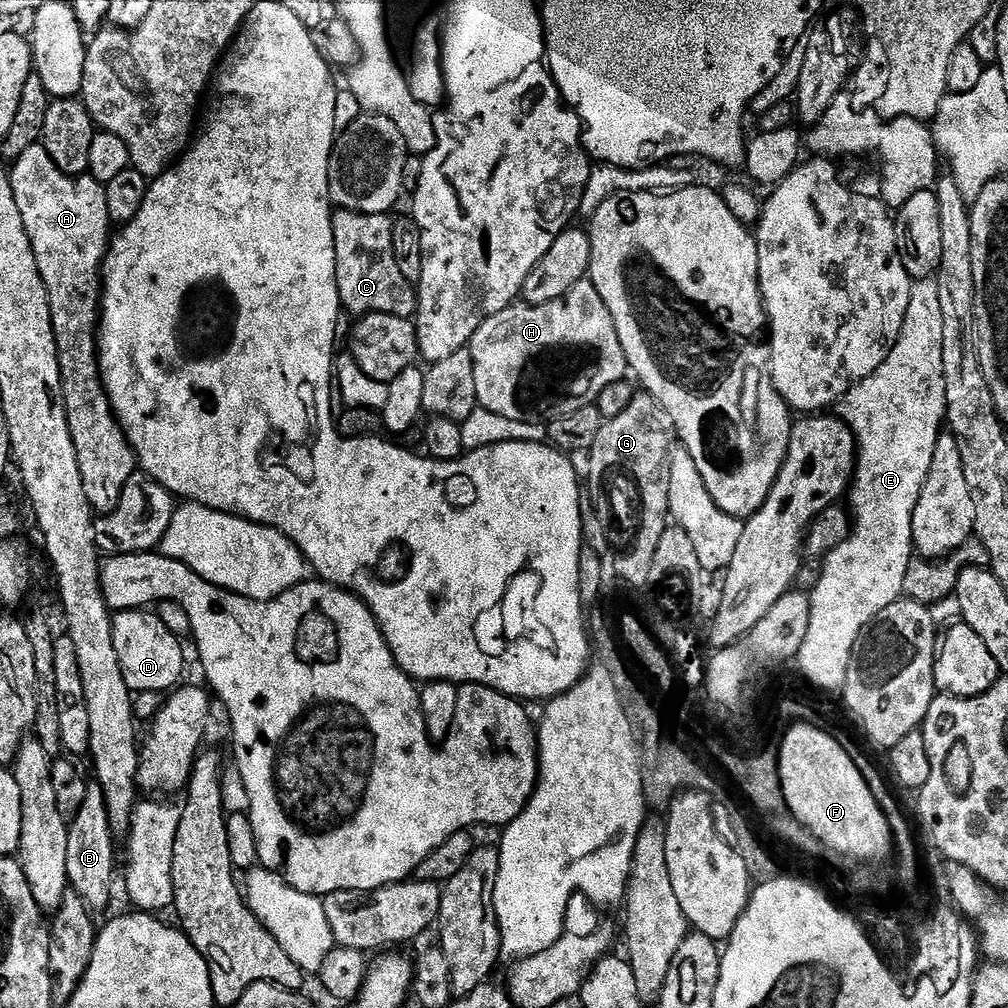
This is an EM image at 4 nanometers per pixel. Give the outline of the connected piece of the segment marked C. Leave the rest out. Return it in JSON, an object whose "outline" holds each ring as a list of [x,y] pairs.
{"outline":[[[333,211],[332,234],[336,251],[336,285],[341,305],[355,314],[381,312],[409,318],[416,315],[416,289],[398,270],[394,258],[391,215],[362,216],[358,212]]]}

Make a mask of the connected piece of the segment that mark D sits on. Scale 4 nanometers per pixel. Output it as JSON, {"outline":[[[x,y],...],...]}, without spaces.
{"outline":[[[117,611],[112,618],[112,633],[114,634],[114,650],[118,650],[118,662],[122,666],[126,686],[134,694],[144,691],[158,691],[164,694],[175,689],[181,683],[180,675],[184,672],[184,648],[180,645],[183,644],[181,637],[166,630],[166,626],[160,621],[159,615],[155,611]]]}

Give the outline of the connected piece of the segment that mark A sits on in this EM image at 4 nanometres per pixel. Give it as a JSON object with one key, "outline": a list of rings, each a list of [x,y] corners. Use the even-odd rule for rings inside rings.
{"outline":[[[39,143],[32,144],[22,155],[16,157],[10,168],[10,179],[14,202],[18,202],[18,214],[22,214],[22,222],[32,243],[38,270],[42,274],[42,282],[50,298],[54,338],[60,355],[60,375],[64,377],[64,409],[68,411],[68,425],[78,454],[78,466],[82,470],[82,482],[93,509],[104,510],[120,499],[126,482],[138,468],[136,453],[128,445],[128,439],[116,421],[112,403],[104,391],[98,363],[98,321],[102,315],[100,271],[110,248],[105,185],[99,184],[92,174],[67,176],[62,170],[58,170],[58,166],[54,166],[50,154]]]}

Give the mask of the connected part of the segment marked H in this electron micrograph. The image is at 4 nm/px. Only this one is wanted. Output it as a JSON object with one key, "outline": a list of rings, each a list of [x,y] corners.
{"outline":[[[585,278],[577,282],[573,288],[562,298],[551,300],[545,304],[525,304],[517,302],[511,308],[494,314],[474,334],[470,345],[472,361],[474,362],[474,390],[476,391],[476,403],[481,408],[490,410],[494,414],[502,414],[502,418],[514,418],[514,422],[527,420],[530,424],[539,424],[554,419],[555,416],[570,414],[570,410],[582,410],[582,406],[595,404],[596,399],[606,386],[625,379],[630,369],[628,359],[622,350],[622,342],[618,342],[618,332],[614,326],[614,320],[610,318],[610,312],[606,310],[606,304],[598,294],[591,279]]]}

